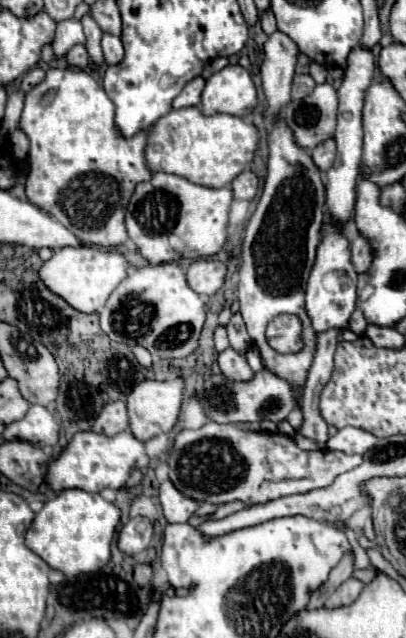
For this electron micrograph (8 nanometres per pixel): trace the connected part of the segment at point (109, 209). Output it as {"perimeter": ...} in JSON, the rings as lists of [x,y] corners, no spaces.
{"perimeter":[[[49,67],[47,77],[29,93],[25,93],[25,107],[17,125],[17,129],[21,129],[29,139],[29,171],[25,183],[27,199],[33,205],[51,213],[85,245],[117,247],[127,239],[123,219],[129,197],[137,183],[149,181],[151,177],[143,155],[147,133],[137,133],[137,137],[131,139],[121,137],[115,129],[113,113],[115,105],[109,101],[103,87],[95,81],[91,73],[69,67]]]}

